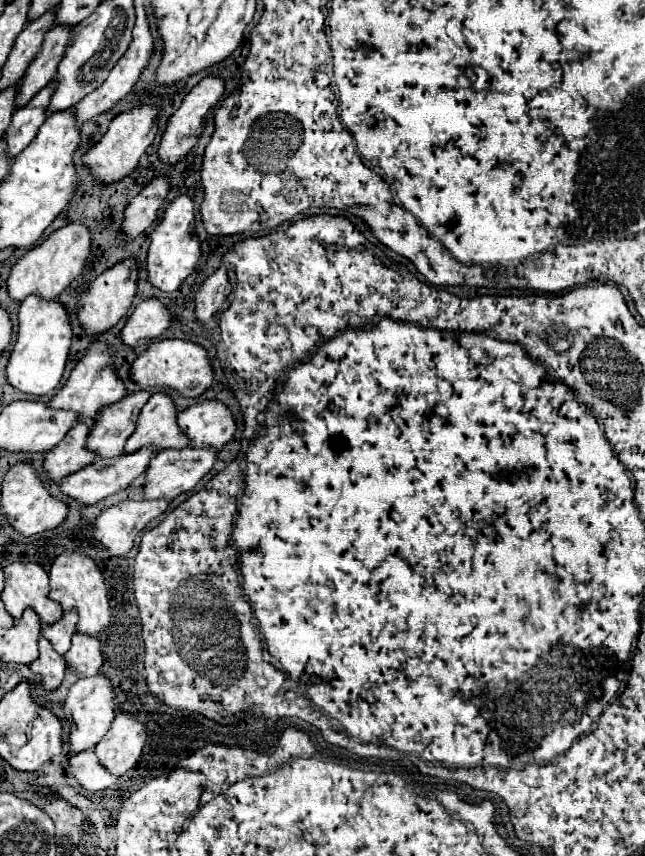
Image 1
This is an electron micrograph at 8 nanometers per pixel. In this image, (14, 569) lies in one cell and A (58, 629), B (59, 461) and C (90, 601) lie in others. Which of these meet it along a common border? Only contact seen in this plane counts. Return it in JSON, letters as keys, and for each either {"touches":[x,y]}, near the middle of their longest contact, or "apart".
{"A":{"touches":[54,621]},"B":"apart","C":{"touches":[50,596]}}

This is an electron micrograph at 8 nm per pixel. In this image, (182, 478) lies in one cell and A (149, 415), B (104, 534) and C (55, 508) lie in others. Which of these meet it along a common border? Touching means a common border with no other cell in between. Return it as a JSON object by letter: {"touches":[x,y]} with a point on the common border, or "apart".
{"A":{"touches":[173,448]},"B":{"touches":[157,497]},"C":"apart"}

